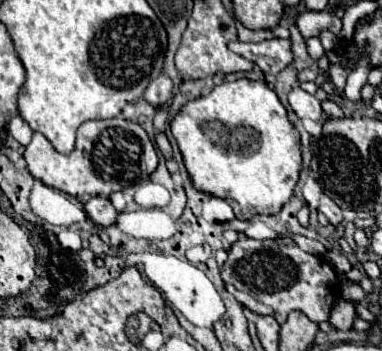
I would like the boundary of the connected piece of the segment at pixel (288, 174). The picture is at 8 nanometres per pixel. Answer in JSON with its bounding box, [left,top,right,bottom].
[170,78,302,220]

